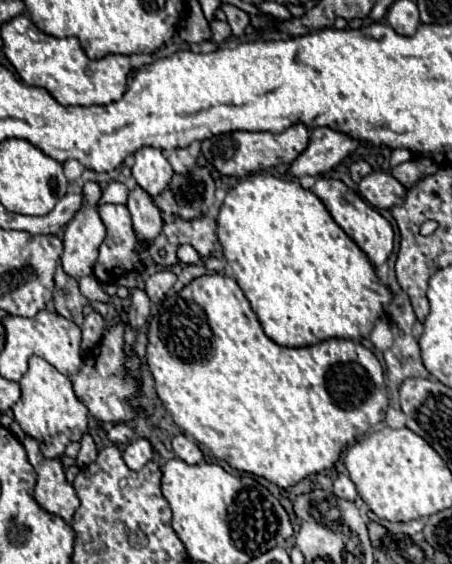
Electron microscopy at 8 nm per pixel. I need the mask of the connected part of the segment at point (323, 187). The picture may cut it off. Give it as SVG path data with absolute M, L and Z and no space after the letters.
M319 177L311 191L323 201L323 205L329 209L331 217L337 221L337 225L365 251L365 255L371 259L375 267L387 261L389 253L393 251L393 229L385 217L377 209L371 209L355 191L351 191L343 181L339 179L325 179Z

